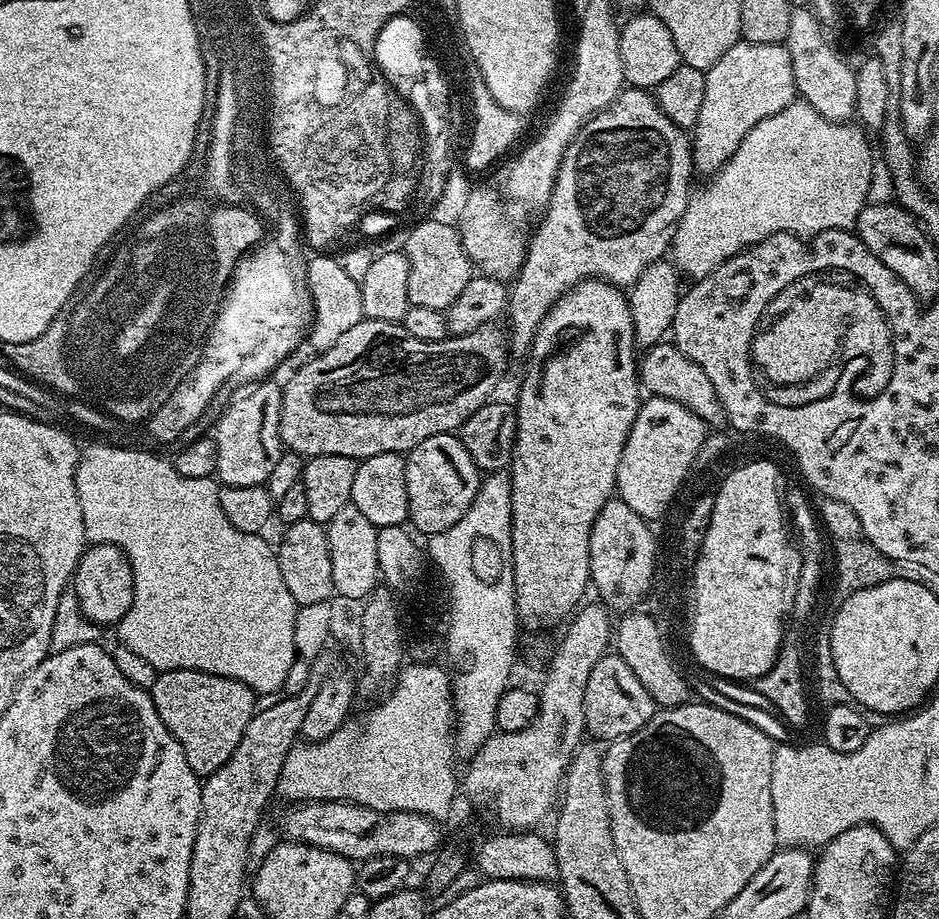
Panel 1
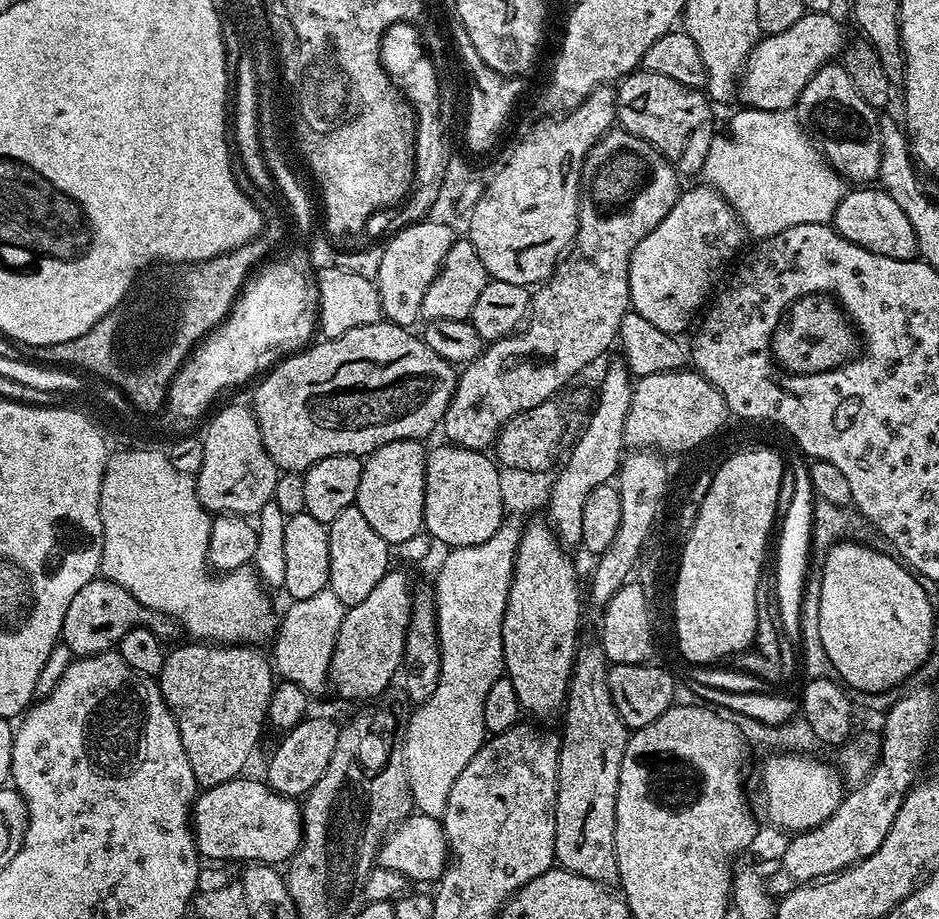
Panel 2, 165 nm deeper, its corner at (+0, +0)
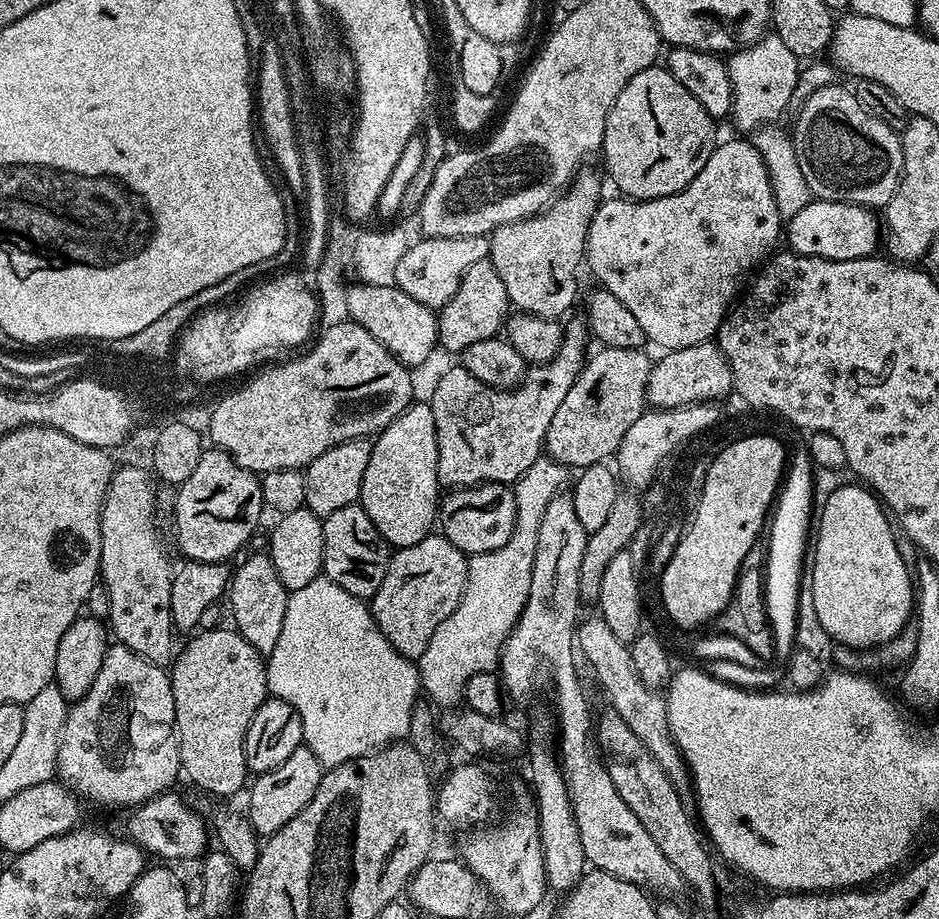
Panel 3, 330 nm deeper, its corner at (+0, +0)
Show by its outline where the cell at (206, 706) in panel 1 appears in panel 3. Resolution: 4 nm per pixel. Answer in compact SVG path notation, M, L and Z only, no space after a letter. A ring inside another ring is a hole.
M224 627L197 631L191 637L193 640L185 648L183 645L179 649L170 668L176 715L174 732L180 741L180 766L185 777L188 775L202 791L209 792L212 796L232 796L240 787L245 787L250 776L244 749L246 730L254 714L258 714L258 710L270 696L265 657L256 652L254 646L246 642L246 638L235 627Z

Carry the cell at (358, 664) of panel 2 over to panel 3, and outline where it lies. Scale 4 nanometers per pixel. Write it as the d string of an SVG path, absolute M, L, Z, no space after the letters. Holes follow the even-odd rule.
M429 534L424 536L414 546L395 549L389 555L386 566L386 578L382 578L382 586L372 596L370 607L372 617L376 619L376 625L386 634L386 638L407 660L416 662L422 654L426 654L426 646L430 646L430 638L434 635L434 630L458 606L462 598L462 590L466 590L466 578L468 577L468 556L454 546L442 534Z

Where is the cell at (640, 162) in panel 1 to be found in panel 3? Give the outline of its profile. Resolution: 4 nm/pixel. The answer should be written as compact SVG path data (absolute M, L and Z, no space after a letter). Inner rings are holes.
M583 319L572 320L569 324L563 325L564 329L564 345L558 350L556 357L549 364L538 364L529 367L525 371L523 380L514 388L501 390L491 388L482 382L478 382L478 378L474 378L474 374L470 374L463 366L456 366L449 372L444 372L440 376L440 381L436 384L436 389L432 392L430 403L434 410L434 426L438 434L438 478L441 485L445 489L455 490L457 488L472 488L475 484L506 484L515 485L516 481L522 478L522 474L526 474L526 470L530 470L530 466L534 466L534 462L544 452L544 439L546 438L546 430L550 430L550 422L554 422L554 414L558 414L558 406L562 406L562 398L566 398L566 394L570 390L570 386L574 386L576 377L580 375L580 371L584 369L586 363L586 351L584 347L590 341L590 329Z

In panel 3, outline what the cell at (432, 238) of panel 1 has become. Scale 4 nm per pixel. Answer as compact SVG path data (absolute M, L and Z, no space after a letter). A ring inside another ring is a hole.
M491 259L476 262L460 283L458 294L454 294L450 302L446 302L438 309L436 325L439 332L439 347L445 348L448 352L463 354L466 346L474 346L474 342L482 342L491 336L500 336L509 315L510 305L502 274L494 270Z

